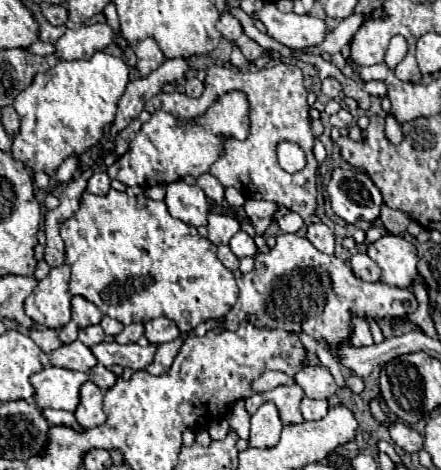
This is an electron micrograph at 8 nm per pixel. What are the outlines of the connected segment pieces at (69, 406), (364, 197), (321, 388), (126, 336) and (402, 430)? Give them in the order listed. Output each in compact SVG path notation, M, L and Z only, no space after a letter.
M43 368L39 374L31 376L35 388L35 402L41 408L75 412L79 404L79 388L89 380L85 372L73 372L67 368Z
M337 168L333 170L331 182L327 184L327 194L331 198L331 208L337 216L341 216L347 224L355 226L355 242L361 244L365 240L365 232L373 226L373 222L379 218L381 214L381 206L383 206L383 196L381 190L371 182L371 178L363 172L357 172L353 168L345 170L345 168Z
M305 366L295 374L295 382L305 390L307 398L331 398L337 390L335 378L325 366Z
M129 324L123 328L121 334L115 336L115 342L131 344L131 342L137 342L141 336L143 336L143 324Z
M395 422L395 426L389 428L389 434L395 442L395 446L403 448L405 452L413 454L413 452L419 452L423 448L423 436L419 432L415 432L411 426L407 424L401 424L401 422Z

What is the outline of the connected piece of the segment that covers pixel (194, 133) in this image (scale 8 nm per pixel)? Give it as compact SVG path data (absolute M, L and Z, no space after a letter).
M241 90L219 96L219 100L209 106L205 114L193 118L193 122L183 122L165 110L157 110L155 114L151 114L151 120L141 126L141 130L129 144L129 150L121 158L117 158L113 166L107 168L107 174L109 178L123 182L125 186L141 188L169 184L185 178L187 174L197 178L205 174L211 164L219 160L219 156L223 156L225 138L247 140L251 128L249 124L249 100Z

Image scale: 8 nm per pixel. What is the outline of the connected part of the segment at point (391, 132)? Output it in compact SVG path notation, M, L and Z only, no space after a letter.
M387 114L387 126L385 126L385 136L387 140L391 140L391 144L399 144L401 142L401 124L399 120L395 120L393 114Z

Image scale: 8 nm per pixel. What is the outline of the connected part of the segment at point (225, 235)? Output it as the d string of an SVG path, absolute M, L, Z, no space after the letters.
M209 214L209 240L213 244L229 244L231 236L239 232L239 222L225 214Z

